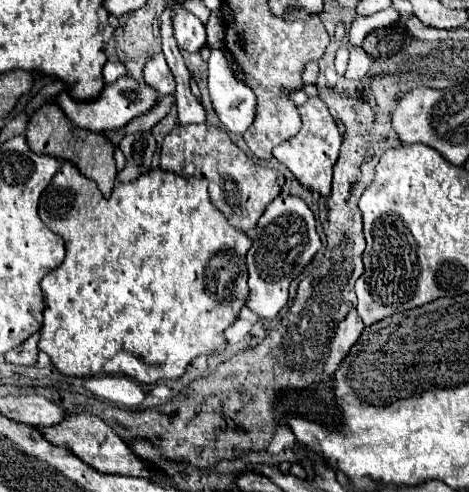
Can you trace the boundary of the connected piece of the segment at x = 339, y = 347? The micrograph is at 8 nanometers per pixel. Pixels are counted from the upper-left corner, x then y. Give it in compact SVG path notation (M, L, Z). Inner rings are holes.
M351 310L349 316L337 328L337 336L333 340L331 354L329 354L329 360L325 364L325 374L327 376L333 376L333 372L341 366L341 362L345 360L345 356L349 354L349 350L353 348L353 344L359 340L363 328L365 326L363 326L359 314L355 310Z

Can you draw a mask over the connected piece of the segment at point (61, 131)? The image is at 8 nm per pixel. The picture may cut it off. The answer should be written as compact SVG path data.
M45 102L41 108L35 110L35 114L29 118L27 124L27 142L33 152L37 154L51 154L55 158L71 160L77 164L77 168L91 180L97 182L101 194L109 198L115 178L117 178L117 168L115 168L115 148L109 142L109 138L101 132L89 132L85 128L79 128L77 124L69 122L67 114L55 104L55 102Z

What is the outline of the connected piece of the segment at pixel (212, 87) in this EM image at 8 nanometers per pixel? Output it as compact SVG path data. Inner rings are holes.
M213 48L209 56L209 96L219 122L235 134L243 134L253 118L257 100L253 92L235 80L227 58L221 50Z

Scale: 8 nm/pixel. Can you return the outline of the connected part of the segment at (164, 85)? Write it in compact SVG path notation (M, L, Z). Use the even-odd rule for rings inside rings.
M163 54L153 56L145 64L145 82L149 86L153 86L161 96L167 96L167 94L175 92L175 80L173 80L173 74L171 74Z

